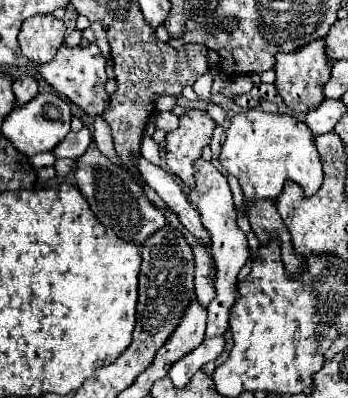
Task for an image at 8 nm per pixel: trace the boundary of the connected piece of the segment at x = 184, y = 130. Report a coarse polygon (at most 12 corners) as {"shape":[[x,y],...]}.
{"shape":[[189,110],[165,136],[165,162],[189,188],[215,122]]}

